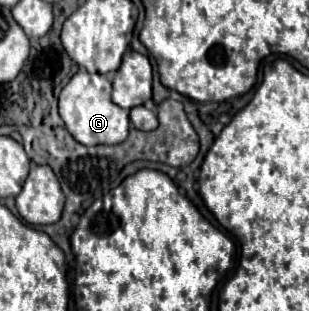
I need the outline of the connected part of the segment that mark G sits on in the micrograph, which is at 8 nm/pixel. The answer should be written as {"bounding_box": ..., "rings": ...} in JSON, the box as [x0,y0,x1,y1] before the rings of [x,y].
{"bounding_box":[58,70,130,146],"rings":[[[78,70],[70,78],[70,82],[62,88],[58,96],[58,104],[60,104],[60,118],[64,120],[66,130],[84,146],[118,144],[118,142],[124,142],[128,136],[128,130],[130,130],[128,110],[122,110],[120,106],[116,106],[110,98],[110,92],[98,90],[92,84],[90,74],[86,70]]]}

